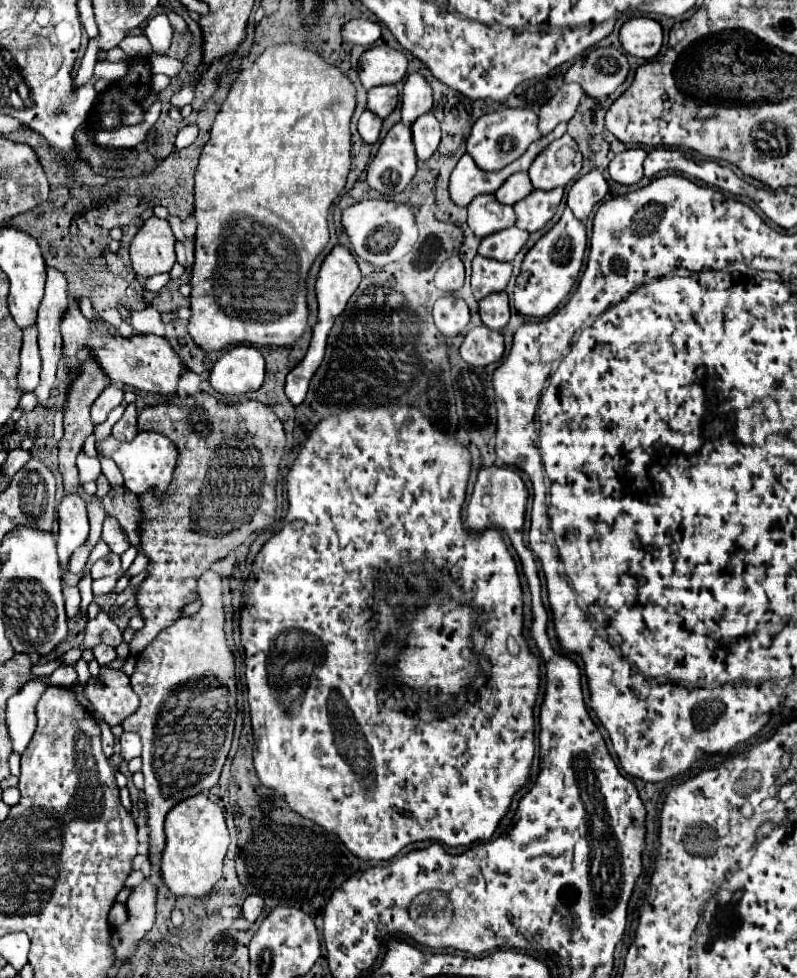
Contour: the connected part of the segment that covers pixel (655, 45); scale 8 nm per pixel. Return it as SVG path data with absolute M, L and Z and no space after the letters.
M633 17L619 31L623 49L641 59L653 59L663 45L663 29L649 17Z

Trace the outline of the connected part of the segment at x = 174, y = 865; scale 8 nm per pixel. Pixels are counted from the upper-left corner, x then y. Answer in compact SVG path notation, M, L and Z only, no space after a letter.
M195 795L181 801L165 819L165 851L161 861L163 883L173 895L203 897L221 879L223 859L229 847L229 829L225 825L223 809L209 801L207 795Z

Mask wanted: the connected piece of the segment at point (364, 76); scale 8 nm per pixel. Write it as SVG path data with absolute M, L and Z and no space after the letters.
M375 45L367 49L359 59L359 77L369 91L379 85L395 85L407 73L407 57L387 45Z

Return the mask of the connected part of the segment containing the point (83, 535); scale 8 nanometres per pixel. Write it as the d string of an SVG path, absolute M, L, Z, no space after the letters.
M65 495L59 505L59 533L57 533L57 553L63 571L69 571L69 559L73 551L85 543L89 535L89 521L85 501L77 495Z

